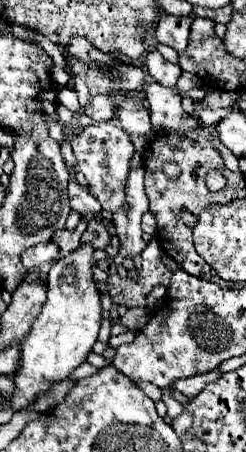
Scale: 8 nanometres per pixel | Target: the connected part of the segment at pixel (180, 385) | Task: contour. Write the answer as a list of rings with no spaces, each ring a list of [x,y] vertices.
[[[213,370],[213,372],[207,372],[207,374],[197,374],[197,376],[191,376],[191,378],[181,378],[181,380],[175,380],[173,384],[171,384],[171,388],[173,390],[179,390],[181,394],[185,394],[185,396],[193,396],[193,394],[197,394],[201,388],[205,388],[209,382],[213,382],[213,380],[217,380],[219,378],[219,372],[217,370]]]

